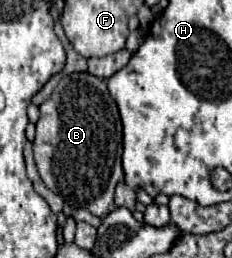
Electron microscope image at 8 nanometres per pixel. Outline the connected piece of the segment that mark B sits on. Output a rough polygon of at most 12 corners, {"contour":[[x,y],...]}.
{"contour":[[65,76],[41,104],[35,164],[105,218],[123,178],[107,82]]}

